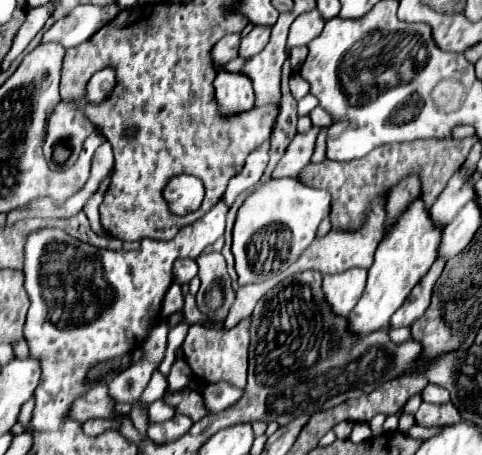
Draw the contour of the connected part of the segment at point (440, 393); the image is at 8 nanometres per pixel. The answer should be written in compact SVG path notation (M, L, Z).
M428 385L428 387L422 391L422 399L424 399L426 403L448 403L448 401L450 401L450 395L448 395L448 391L444 391L444 387Z

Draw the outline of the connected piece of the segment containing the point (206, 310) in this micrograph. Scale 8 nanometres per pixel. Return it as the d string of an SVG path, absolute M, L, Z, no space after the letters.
M202 253L196 259L200 267L200 291L196 295L196 303L200 311L216 325L224 321L230 305L234 303L234 291L230 285L230 275L226 271L226 261L222 253Z

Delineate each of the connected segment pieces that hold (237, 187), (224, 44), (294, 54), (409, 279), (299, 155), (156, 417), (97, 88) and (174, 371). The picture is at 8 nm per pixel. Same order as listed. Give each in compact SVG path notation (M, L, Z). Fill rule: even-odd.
M262 143L252 155L248 155L244 169L236 177L230 179L228 189L224 193L224 201L228 205L232 205L240 193L252 189L260 181L264 169L268 165L268 151L270 151L270 143Z
M240 35L222 37L210 51L212 53L212 61L216 65L222 65L222 63L238 57L238 45L240 45Z
M294 47L294 49L290 49L290 67L292 67L294 73L300 69L300 65L306 59L306 55L308 55L306 47Z
M420 197L412 201L406 211L390 225L390 231L380 241L374 255L374 263L368 269L368 283L364 295L348 315L352 333L356 337L364 337L390 323L390 317L406 301L412 287L426 275L430 265L436 261L438 247L442 241L442 229L444 227L434 223L434 219L430 217L430 209Z
M312 127L310 131L298 133L296 139L292 139L292 143L288 145L288 151L276 165L274 177L298 177L300 175L300 171L310 163L318 131L320 127Z
M163 399L156 400L156 403L151 403L149 405L149 419L154 421L154 423L162 423L162 421L168 421L174 417L174 407L168 405Z
M112 67L100 69L98 73L94 73L86 85L86 99L90 103L102 103L104 99L108 99L108 93L112 93L116 85L116 71Z
M177 359L172 365L170 373L167 376L169 389L175 391L187 386L193 377L191 371L192 370L184 359Z

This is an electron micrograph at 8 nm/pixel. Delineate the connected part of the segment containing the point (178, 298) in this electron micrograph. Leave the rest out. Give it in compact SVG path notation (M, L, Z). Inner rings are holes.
M172 283L172 287L168 289L168 295L164 295L164 303L160 305L160 313L162 313L162 317L170 317L170 315L182 311L182 305L184 305L182 289L178 283Z

